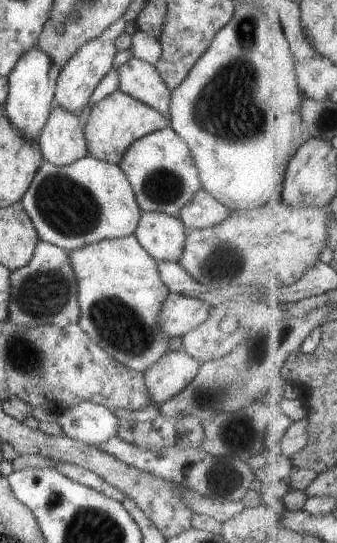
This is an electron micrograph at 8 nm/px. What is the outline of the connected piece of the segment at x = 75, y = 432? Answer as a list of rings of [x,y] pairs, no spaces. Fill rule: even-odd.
[[[82,401],[57,413],[55,422],[69,438],[95,445],[116,435],[118,421],[109,408]]]

